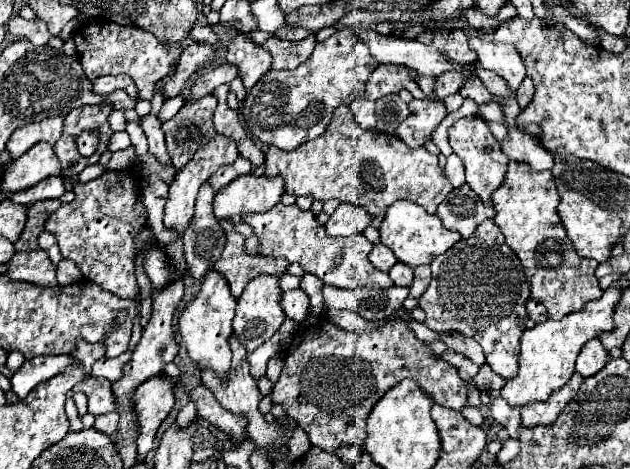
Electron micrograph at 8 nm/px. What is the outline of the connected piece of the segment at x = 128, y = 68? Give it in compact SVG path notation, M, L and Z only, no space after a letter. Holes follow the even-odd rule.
M89 23L81 27L78 25L77 32L73 41L77 45L77 57L83 65L85 75L93 81L99 75L127 73L135 81L141 99L151 99L155 81L169 71L169 65L177 65L179 55L183 51L179 45L175 45L173 49L167 49L149 31L143 31L139 27L123 27L117 23L107 23L107 25ZM80 28L83 29L80 30ZM77 32L82 35L77 35Z

